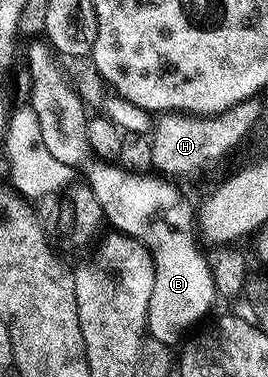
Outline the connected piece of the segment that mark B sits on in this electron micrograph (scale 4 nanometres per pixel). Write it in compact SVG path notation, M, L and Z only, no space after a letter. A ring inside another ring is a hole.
M42 39L31 41L34 42L24 49L26 73L30 76L28 104L36 111L44 147L48 147L48 152L55 159L60 159L60 163L71 167L83 164L82 173L90 184L89 192L96 199L100 213L114 224L113 228L118 233L134 237L150 250L155 263L155 286L148 301L146 332L155 341L177 346L195 328L193 325L213 307L214 301L219 300L211 262L207 254L205 257L198 250L200 241L196 236L195 206L190 206L182 198L181 191L161 176L136 174L91 159L86 138L88 112L81 95L70 86L65 71L58 66L59 58L53 48ZM157 213L158 221L150 221Z

